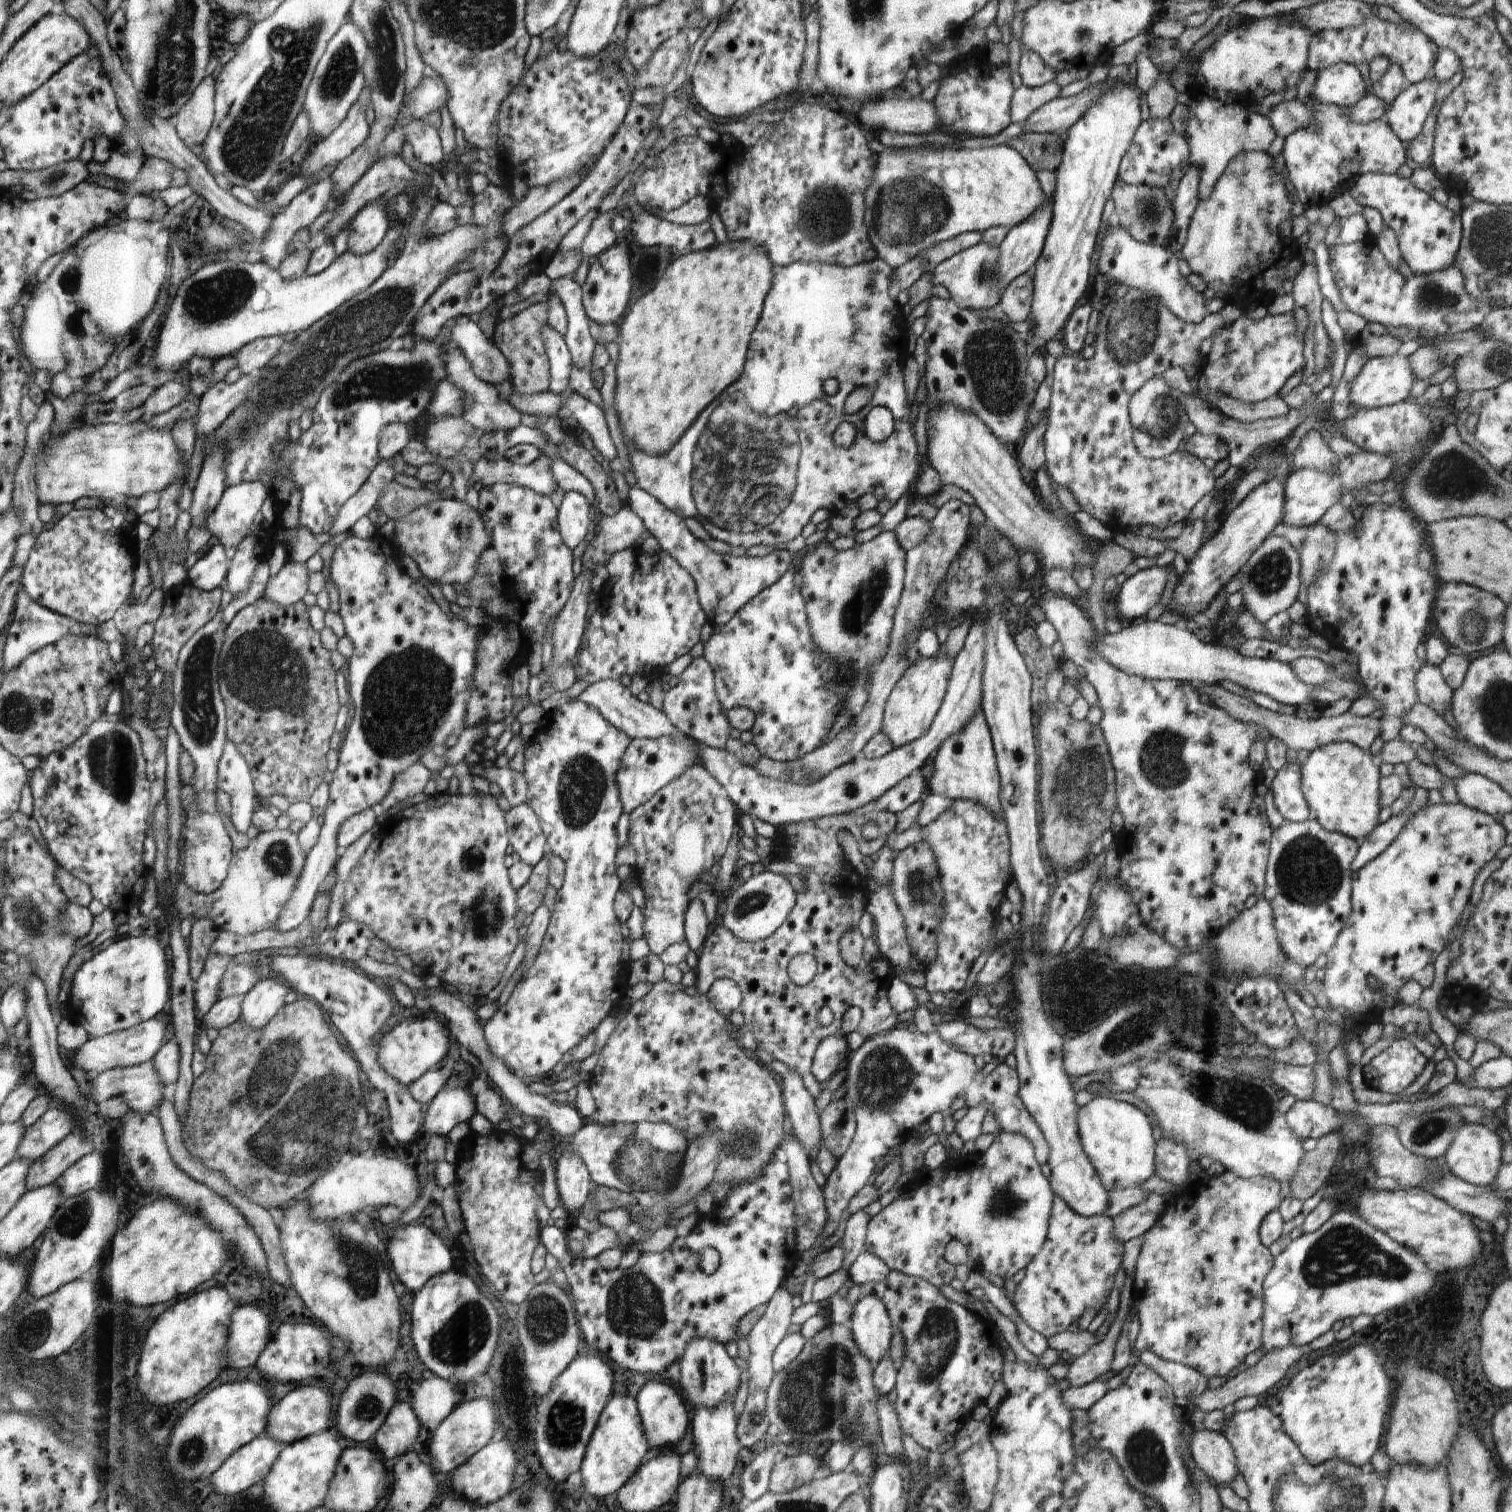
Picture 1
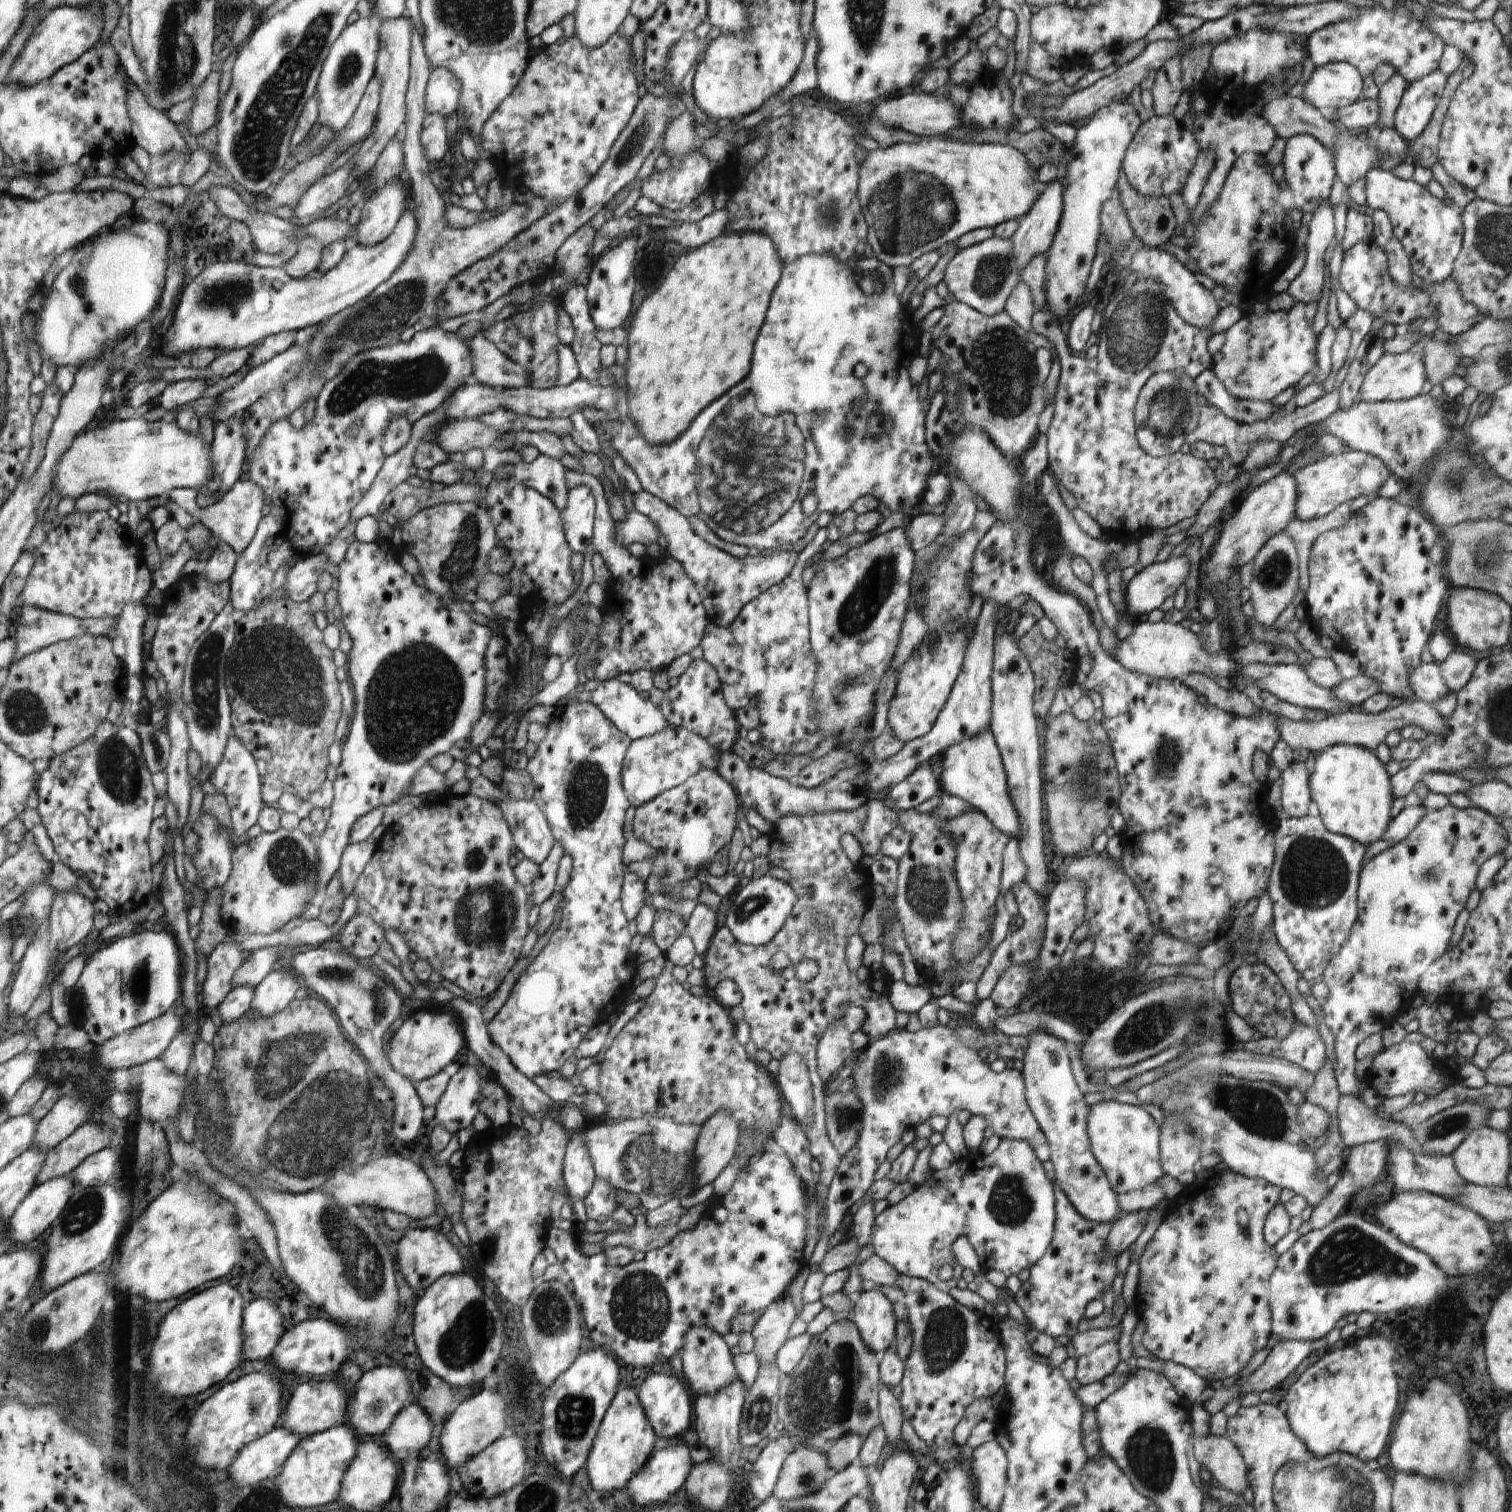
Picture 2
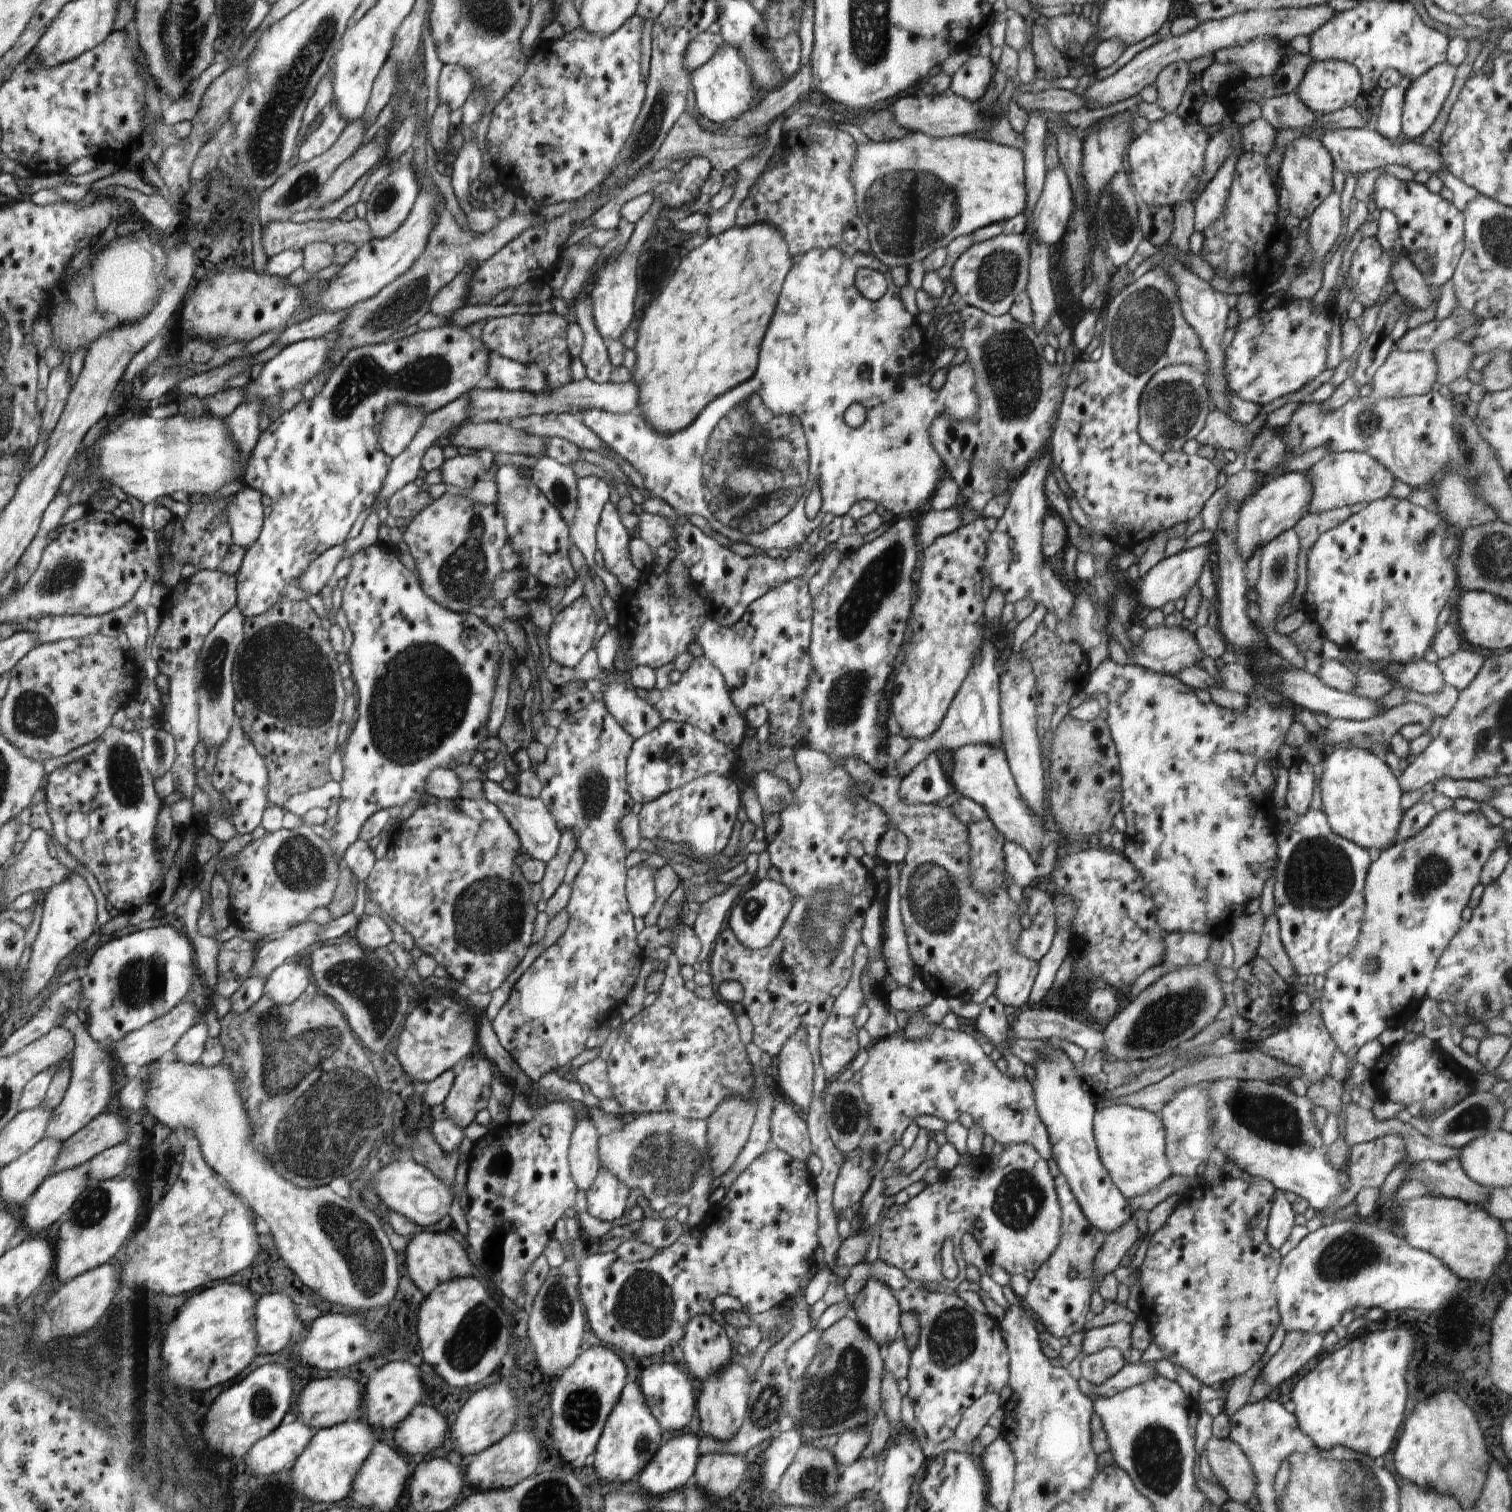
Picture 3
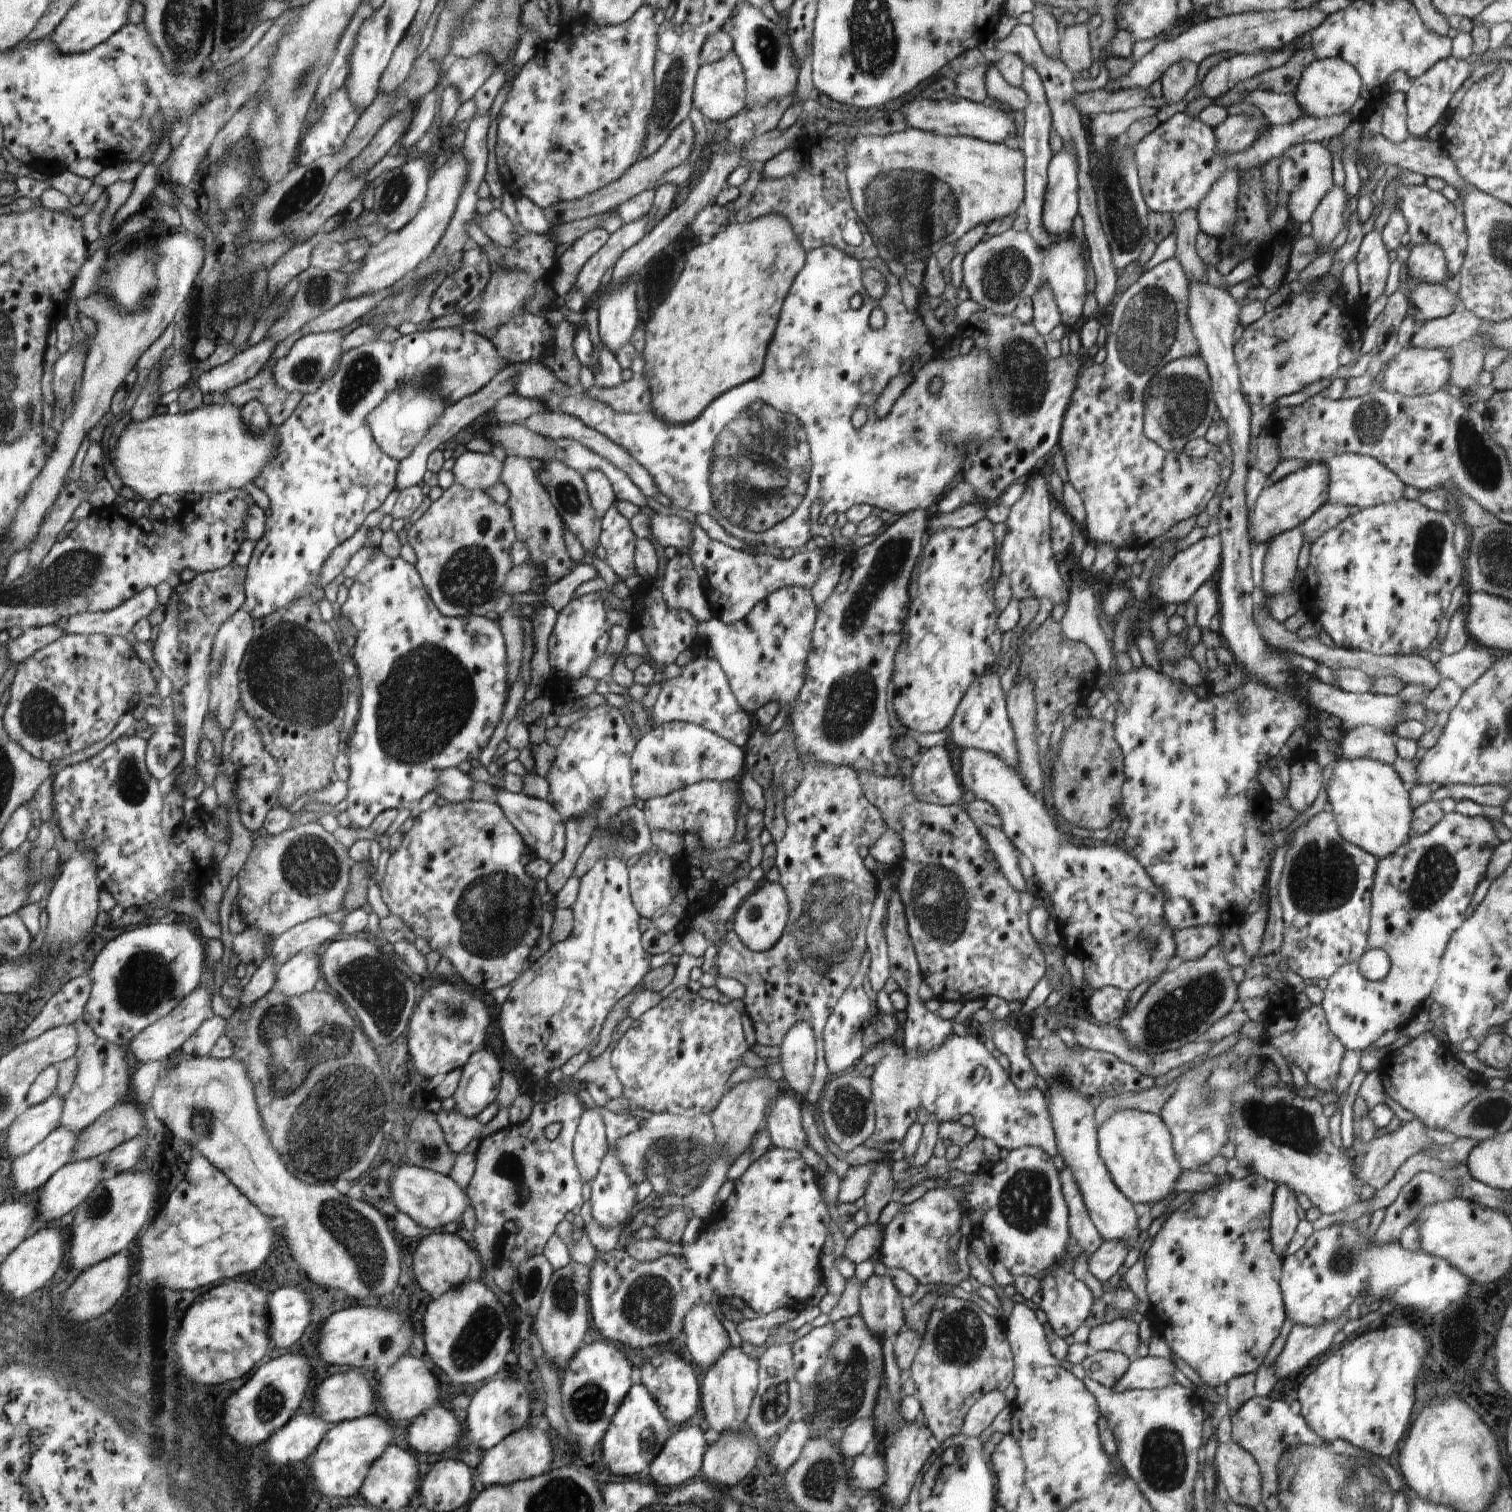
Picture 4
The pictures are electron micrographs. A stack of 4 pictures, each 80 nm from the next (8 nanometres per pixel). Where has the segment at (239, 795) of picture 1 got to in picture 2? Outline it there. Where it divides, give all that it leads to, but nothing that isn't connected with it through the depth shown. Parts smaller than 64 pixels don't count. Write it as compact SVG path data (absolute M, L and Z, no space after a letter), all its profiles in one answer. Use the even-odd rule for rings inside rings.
M231 735L227 743L226 750L223 752L223 760L209 776L207 787L219 792L231 807L231 820L234 835L246 835L249 828L257 823L260 811L264 808L261 793L261 778L256 766L253 754L237 739Z

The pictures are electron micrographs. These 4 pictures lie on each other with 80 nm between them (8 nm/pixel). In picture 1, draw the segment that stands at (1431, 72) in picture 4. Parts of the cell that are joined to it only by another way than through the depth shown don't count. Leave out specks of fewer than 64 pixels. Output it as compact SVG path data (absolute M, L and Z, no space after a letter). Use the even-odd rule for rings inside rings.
M1436 78L1412 83L1391 102L1385 119L1404 144L1409 144L1420 134L1424 121L1434 106L1437 86Z

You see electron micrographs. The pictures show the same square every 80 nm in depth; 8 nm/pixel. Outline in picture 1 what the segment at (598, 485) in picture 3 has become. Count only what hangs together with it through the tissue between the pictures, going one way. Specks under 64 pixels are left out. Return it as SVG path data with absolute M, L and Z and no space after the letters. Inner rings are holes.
M564 492L558 509L559 531L568 548L576 548L582 540L590 538L592 532L589 524L592 519L592 506L582 493Z

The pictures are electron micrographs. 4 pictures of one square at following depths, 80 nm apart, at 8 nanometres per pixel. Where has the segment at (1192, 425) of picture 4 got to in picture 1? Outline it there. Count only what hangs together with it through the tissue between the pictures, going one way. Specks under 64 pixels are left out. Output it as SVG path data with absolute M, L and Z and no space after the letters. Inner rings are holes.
M1162 376L1148 379L1130 399L1129 421L1133 428L1133 443L1140 456L1147 459L1163 459L1170 456L1183 439L1189 422L1184 408L1178 403L1184 394L1167 385Z

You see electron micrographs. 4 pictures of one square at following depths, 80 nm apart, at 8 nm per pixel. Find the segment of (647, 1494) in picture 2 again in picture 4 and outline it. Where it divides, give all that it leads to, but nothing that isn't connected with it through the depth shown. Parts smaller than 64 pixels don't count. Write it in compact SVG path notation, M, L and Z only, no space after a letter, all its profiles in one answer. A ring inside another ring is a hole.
M684 1426L676 1434L672 1434L664 1443L661 1454L652 1462L650 1478L648 1481L660 1484L660 1487L680 1487L686 1484L690 1478L694 1478L702 1470L704 1456L706 1456L708 1444L704 1439L704 1432L699 1426Z

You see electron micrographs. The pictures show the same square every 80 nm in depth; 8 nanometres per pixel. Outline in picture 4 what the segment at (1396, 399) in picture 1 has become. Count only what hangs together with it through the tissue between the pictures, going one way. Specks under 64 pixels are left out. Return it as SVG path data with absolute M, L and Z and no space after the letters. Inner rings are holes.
M1418 347L1401 348L1387 364L1382 368L1384 379L1382 388L1386 392L1398 393L1413 397L1416 395L1429 395L1436 392L1448 382L1450 363L1448 349L1423 349Z

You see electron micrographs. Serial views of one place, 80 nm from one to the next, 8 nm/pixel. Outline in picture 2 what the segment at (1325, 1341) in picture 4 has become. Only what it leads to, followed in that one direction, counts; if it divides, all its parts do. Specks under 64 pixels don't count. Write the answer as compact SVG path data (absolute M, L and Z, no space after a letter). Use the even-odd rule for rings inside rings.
M1278 1341L1269 1352L1263 1365L1260 1365L1254 1372L1251 1372L1247 1377L1239 1378L1238 1380L1227 1381L1221 1389L1216 1389L1214 1396L1203 1404L1204 1409L1211 1415L1218 1411L1222 1411L1234 1397L1244 1396L1246 1393L1264 1394L1266 1391L1271 1391L1276 1388L1282 1380L1290 1374L1312 1351L1312 1341Z

